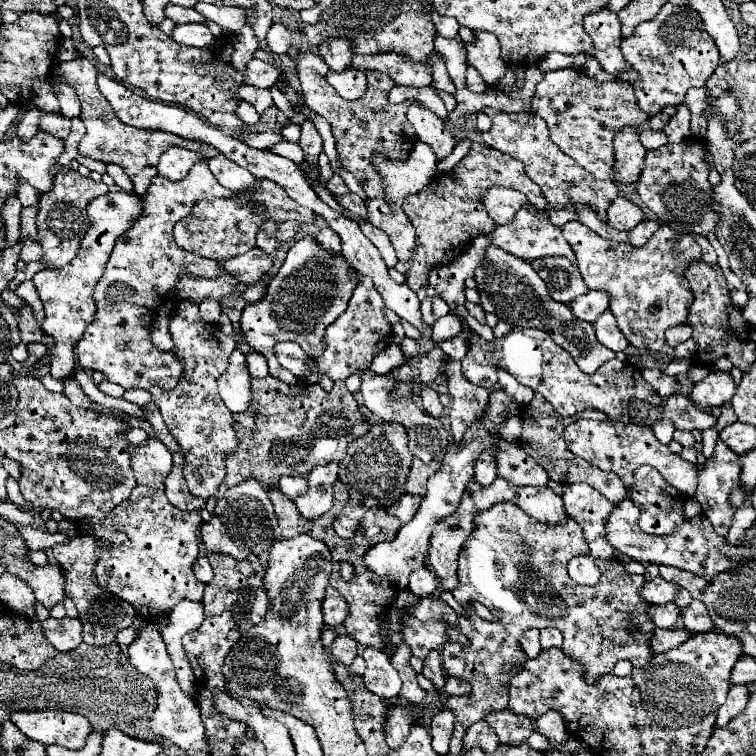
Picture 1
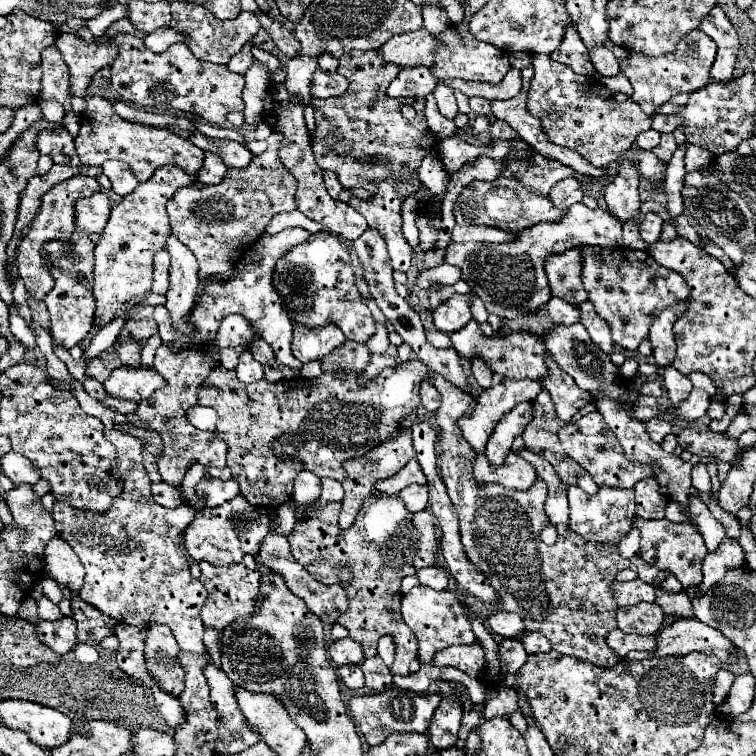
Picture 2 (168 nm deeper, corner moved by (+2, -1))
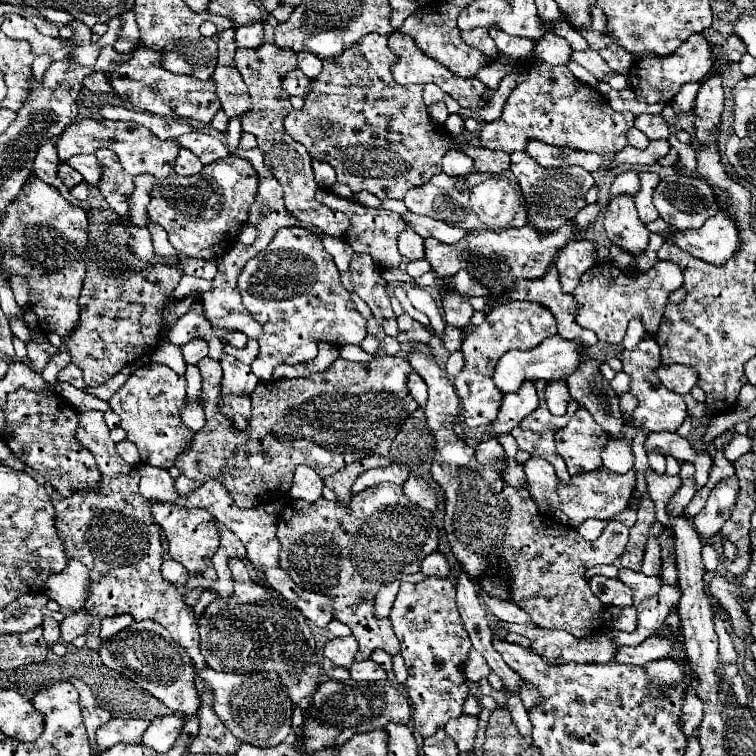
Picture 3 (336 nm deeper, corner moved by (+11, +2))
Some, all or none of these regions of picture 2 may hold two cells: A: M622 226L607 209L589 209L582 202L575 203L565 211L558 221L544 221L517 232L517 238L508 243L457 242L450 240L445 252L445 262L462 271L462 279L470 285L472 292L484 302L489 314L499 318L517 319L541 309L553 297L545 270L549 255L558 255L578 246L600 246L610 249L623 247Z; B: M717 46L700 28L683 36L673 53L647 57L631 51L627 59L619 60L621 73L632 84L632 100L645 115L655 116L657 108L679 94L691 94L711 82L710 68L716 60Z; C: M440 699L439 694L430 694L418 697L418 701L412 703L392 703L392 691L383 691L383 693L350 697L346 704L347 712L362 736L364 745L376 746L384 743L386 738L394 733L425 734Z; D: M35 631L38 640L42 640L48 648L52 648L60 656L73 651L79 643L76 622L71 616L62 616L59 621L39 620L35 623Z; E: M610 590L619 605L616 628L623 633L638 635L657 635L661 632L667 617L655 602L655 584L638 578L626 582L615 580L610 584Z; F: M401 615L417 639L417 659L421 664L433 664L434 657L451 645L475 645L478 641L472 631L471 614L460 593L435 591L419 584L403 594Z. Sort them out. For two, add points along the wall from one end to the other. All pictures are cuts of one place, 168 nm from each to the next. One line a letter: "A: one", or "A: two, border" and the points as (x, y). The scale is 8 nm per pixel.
A: one
B: one
C: one
D: one
E: two, border (654, 602), (640, 601), (635, 604), (619, 607)
F: one

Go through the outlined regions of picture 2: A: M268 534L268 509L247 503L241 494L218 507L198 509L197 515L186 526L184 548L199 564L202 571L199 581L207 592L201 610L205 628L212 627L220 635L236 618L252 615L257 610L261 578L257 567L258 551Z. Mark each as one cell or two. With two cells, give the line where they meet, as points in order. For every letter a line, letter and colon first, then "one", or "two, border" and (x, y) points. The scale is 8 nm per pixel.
A: two, border (256, 559), (248, 553), (238, 562), (226, 565), (218, 566), (206, 561), (199, 564)

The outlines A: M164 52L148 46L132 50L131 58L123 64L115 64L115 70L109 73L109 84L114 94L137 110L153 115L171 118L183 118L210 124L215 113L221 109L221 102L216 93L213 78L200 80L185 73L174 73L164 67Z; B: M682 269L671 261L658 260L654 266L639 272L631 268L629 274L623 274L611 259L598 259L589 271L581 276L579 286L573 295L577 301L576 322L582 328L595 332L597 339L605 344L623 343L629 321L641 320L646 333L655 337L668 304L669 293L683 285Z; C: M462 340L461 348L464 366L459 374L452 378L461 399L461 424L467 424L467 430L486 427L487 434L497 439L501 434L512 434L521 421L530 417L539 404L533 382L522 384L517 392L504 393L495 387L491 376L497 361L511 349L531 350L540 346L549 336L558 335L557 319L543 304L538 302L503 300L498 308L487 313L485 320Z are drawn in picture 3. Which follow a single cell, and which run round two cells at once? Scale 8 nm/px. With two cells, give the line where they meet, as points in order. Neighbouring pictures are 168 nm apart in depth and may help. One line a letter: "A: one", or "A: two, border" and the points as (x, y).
A: one
B: one
C: two, border (504, 393), (498, 407), (498, 412), (487, 427)

